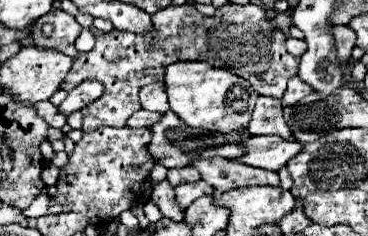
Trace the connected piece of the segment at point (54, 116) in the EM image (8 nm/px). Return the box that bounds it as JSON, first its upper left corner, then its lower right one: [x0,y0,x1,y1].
[35,102,67,128]

